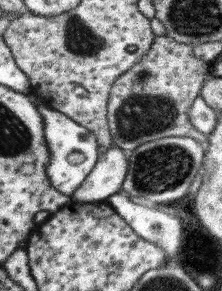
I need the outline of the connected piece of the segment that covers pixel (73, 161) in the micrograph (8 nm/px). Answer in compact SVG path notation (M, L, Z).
M43 102L36 106L44 116L44 134L47 135L48 147L50 147L50 155L52 155L51 165L48 169L49 178L57 190L72 197L83 187L87 177L98 164L102 155L102 151L98 147L99 139L95 133L92 133L92 130L80 125L80 122L68 117L68 114L55 110Z

